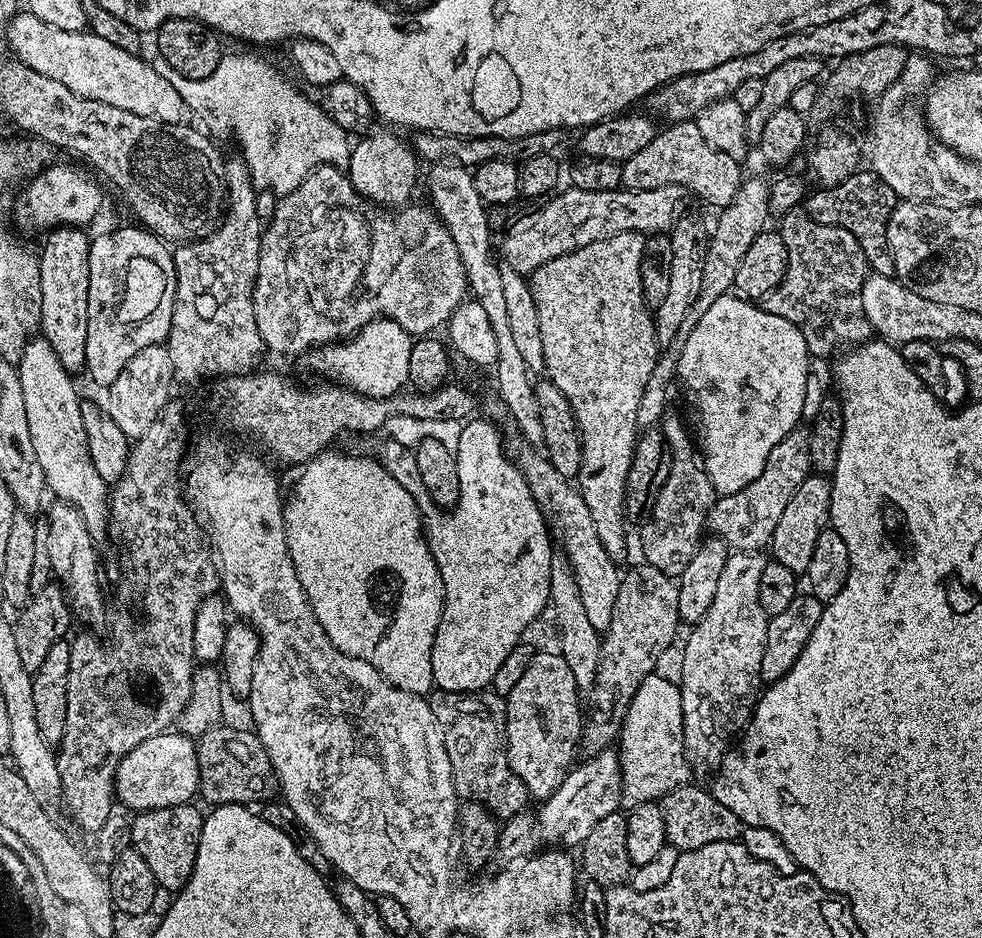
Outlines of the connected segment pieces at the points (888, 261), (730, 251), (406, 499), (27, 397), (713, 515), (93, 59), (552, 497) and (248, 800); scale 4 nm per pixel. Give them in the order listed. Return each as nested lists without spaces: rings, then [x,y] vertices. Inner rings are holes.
[[[858,170],[832,188],[817,187],[815,191],[806,200],[810,218],[814,218],[814,222],[836,224],[850,230],[850,234],[858,238],[858,246],[862,246],[862,254],[868,260],[869,269],[877,276],[892,276],[892,255],[886,242],[886,226],[898,203],[894,190],[890,190],[890,186],[886,186],[886,182],[882,182],[882,178],[878,178],[875,172]]]
[[[752,176],[749,180],[747,177],[741,183],[734,202],[726,205],[717,215],[720,217],[716,220],[716,229],[713,232],[711,229],[710,239],[704,250],[702,290],[698,290],[698,298],[694,302],[694,306],[690,306],[690,314],[686,314],[686,322],[682,322],[676,337],[666,346],[665,352],[668,353],[665,356],[664,353],[657,355],[654,374],[650,374],[650,382],[646,382],[646,390],[642,390],[642,398],[638,402],[638,418],[636,419],[636,423],[641,429],[647,430],[663,421],[670,408],[668,405],[668,380],[675,381],[677,379],[676,363],[690,330],[694,330],[698,318],[702,314],[706,314],[706,310],[710,310],[711,304],[718,302],[718,298],[727,296],[733,291],[738,274],[738,262],[742,262],[742,254],[746,254],[746,250],[750,250],[750,242],[754,242],[757,234],[765,231],[767,224],[764,223],[770,220],[769,187],[769,181],[764,181],[760,176]]]
[[[325,450],[303,465],[300,477],[292,488],[292,497],[287,497],[284,506],[284,529],[286,530],[286,542],[290,550],[290,558],[294,570],[298,574],[298,582],[302,582],[302,590],[306,590],[306,598],[330,642],[338,650],[342,650],[348,656],[370,662],[374,670],[378,670],[396,688],[412,692],[416,696],[424,696],[433,691],[432,682],[432,651],[434,650],[434,638],[438,630],[438,622],[442,618],[444,609],[444,587],[442,586],[442,574],[438,574],[438,566],[430,554],[428,540],[424,536],[424,522],[420,515],[420,505],[391,477],[380,463],[379,459],[368,456],[343,456],[340,452]]]
[[[43,338],[29,340],[24,351],[20,353],[18,371],[22,382],[22,398],[26,402],[26,422],[30,425],[30,442],[34,442],[34,454],[38,454],[38,462],[42,465],[42,474],[47,491],[52,492],[57,501],[72,504],[82,514],[82,522],[92,531],[93,537],[100,538],[110,528],[110,486],[94,470],[94,462],[90,460],[90,446],[86,442],[86,426],[82,426],[82,410],[80,409],[81,393],[76,393],[72,385],[73,373],[67,372],[58,362],[58,354],[50,347],[50,342]]]
[[[797,430],[786,434],[774,450],[770,450],[770,458],[766,458],[766,466],[750,486],[738,490],[738,494],[719,497],[708,512],[707,531],[713,537],[719,537],[729,549],[738,552],[760,552],[772,543],[774,526],[778,526],[778,518],[782,518],[782,510],[790,503],[790,498],[802,486],[802,482],[812,472],[810,462],[810,438],[807,431]]]
[[[20,10],[8,24],[6,35],[19,63],[30,66],[30,70],[38,70],[38,74],[46,74],[46,78],[62,82],[66,90],[82,98],[118,106],[118,110],[130,110],[130,114],[167,124],[193,123],[194,117],[190,106],[186,106],[183,91],[169,77],[156,72],[151,62],[143,60],[143,55],[121,50],[90,30],[67,33],[42,22],[29,10]]]
[[[527,442],[521,445],[521,448],[514,452],[516,464],[526,478],[526,486],[530,486],[530,494],[534,494],[541,512],[546,517],[555,543],[564,547],[563,555],[569,570],[573,572],[574,582],[578,582],[578,594],[582,594],[582,606],[586,609],[590,626],[594,626],[596,632],[603,634],[608,631],[610,618],[614,618],[614,602],[618,602],[621,569],[616,569],[619,568],[617,561],[612,560],[602,547],[598,530],[594,526],[594,518],[579,491],[563,474],[554,470],[547,457],[533,445]]]
[[[210,726],[205,732],[195,737],[196,753],[198,754],[198,778],[200,779],[199,799],[204,799],[208,806],[222,804],[255,805],[255,800],[268,802],[277,795],[278,781],[276,771],[270,762],[270,754],[266,746],[262,746],[255,731],[243,732],[240,728],[224,728],[225,726]]]

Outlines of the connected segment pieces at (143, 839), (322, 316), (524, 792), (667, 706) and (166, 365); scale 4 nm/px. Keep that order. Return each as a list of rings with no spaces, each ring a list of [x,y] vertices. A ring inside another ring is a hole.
[[[189,802],[142,812],[131,821],[131,848],[138,850],[138,854],[142,854],[142,858],[150,865],[157,885],[173,894],[179,892],[190,878],[198,854],[204,816],[194,805],[195,803]]]
[[[335,164],[314,168],[293,192],[279,197],[274,214],[262,232],[258,274],[252,291],[254,318],[265,349],[269,353],[285,352],[288,356],[304,354],[317,346],[335,344],[353,336],[363,324],[379,316],[398,322],[413,338],[427,337],[436,332],[439,324],[447,325],[452,311],[466,298],[468,280],[454,238],[427,210],[419,208],[416,202],[399,210],[385,211],[373,206],[354,190],[347,171]],[[316,196],[336,196],[336,200],[329,204],[320,200],[316,204]],[[364,244],[368,244],[364,281],[356,296],[352,296],[352,252],[362,251]]]
[[[491,690],[478,692],[442,692],[433,691],[427,697],[430,710],[438,722],[444,736],[446,754],[450,758],[450,770],[454,778],[456,795],[461,801],[473,800],[484,805],[497,821],[503,822],[514,818],[519,812],[529,807],[528,787],[514,774],[508,761],[508,739],[506,738],[506,700]]]
[[[653,674],[645,676],[644,681],[638,686],[638,690],[634,694],[634,698],[630,702],[630,710],[626,710],[626,718],[620,727],[620,739],[618,741],[618,755],[620,758],[620,791],[623,799],[629,805],[633,804],[647,804],[649,802],[659,801],[670,790],[674,790],[679,784],[685,783],[686,776],[684,771],[690,768],[687,756],[684,755],[684,715],[680,709],[679,703],[674,702],[674,684],[668,680],[663,680],[660,674]]]
[[[164,344],[146,346],[146,350],[138,350],[126,366],[122,366],[122,374],[114,378],[114,382],[107,385],[108,400],[106,407],[110,418],[114,418],[114,423],[130,438],[135,438],[146,434],[150,426],[160,416],[160,411],[170,402],[168,396],[172,392],[176,371],[170,362],[170,354]]]

